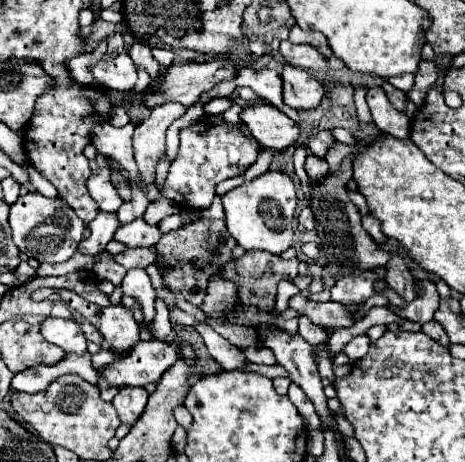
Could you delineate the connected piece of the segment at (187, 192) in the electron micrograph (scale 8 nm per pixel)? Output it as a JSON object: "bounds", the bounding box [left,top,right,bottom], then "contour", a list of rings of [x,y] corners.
{"bounds":[162,122,258,210],"contour":[[[196,122],[180,130],[180,148],[162,184],[162,192],[176,206],[184,210],[204,210],[214,200],[214,188],[218,182],[234,176],[242,176],[248,166],[258,158],[258,144],[242,134],[236,124],[204,124]]]}

